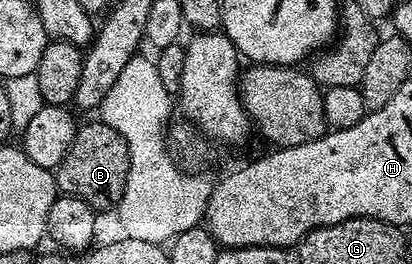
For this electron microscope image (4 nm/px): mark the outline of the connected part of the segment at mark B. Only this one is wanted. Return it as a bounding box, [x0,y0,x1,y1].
[55,118,129,210]

